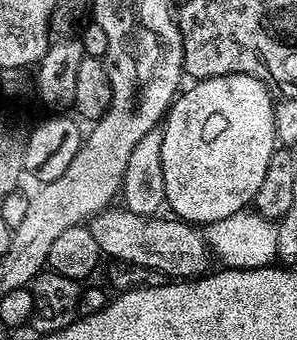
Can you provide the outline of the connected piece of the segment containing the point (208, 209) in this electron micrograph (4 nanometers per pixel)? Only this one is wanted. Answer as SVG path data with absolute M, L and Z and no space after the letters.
M230 73L227 75L210 75L207 79L198 79L192 85L186 86L173 100L168 114L163 120L160 128L162 133L162 171L163 189L165 190L164 206L173 210L170 211L176 218L183 219L187 223L194 225L208 225L215 221L223 221L223 217L231 217L231 213L239 213L246 210L252 204L255 193L259 185L263 185L263 177L267 173L267 165L271 161L275 150L276 139L274 137L273 104L274 96L269 96L269 91L253 75L237 75Z

